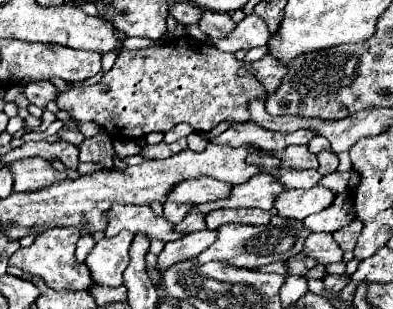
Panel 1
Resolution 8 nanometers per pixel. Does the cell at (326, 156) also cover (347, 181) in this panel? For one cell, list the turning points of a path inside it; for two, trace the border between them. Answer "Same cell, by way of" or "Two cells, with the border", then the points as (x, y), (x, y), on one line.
Two cells, with the border (322, 176), (328, 175), (329, 173), (335, 172), (337, 170)

